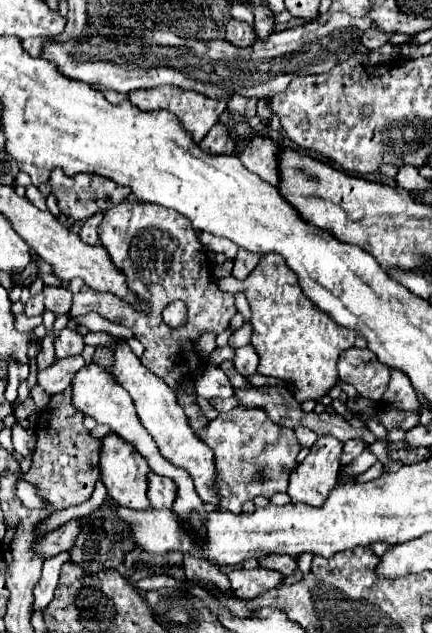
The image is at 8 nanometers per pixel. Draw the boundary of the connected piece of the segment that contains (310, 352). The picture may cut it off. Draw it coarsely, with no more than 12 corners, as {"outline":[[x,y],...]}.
{"outline":[[278,254],[241,282],[258,374],[298,402],[338,382],[356,334],[320,312]]}

